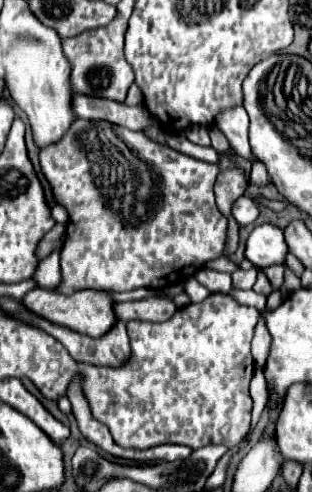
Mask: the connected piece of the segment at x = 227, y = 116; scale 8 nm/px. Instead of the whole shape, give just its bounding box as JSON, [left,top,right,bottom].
[217,107,253,161]

